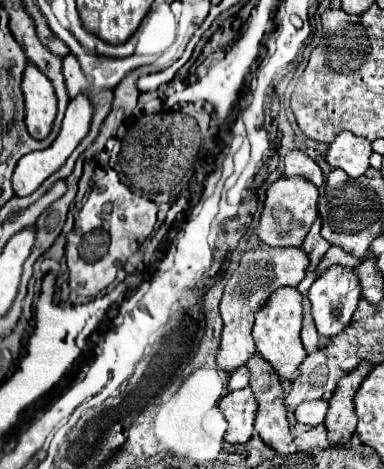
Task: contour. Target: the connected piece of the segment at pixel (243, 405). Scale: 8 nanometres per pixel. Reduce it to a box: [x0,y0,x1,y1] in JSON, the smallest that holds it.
[219,388,257,444]

